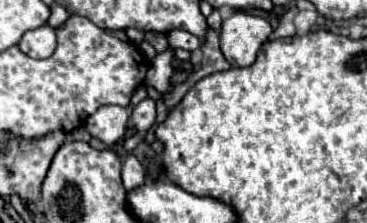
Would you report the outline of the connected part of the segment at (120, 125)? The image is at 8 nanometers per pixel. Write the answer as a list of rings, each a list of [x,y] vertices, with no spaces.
[[[128,104],[128,106],[100,106],[90,118],[86,118],[84,128],[94,138],[112,146],[124,138],[132,110],[134,110],[132,104]]]

